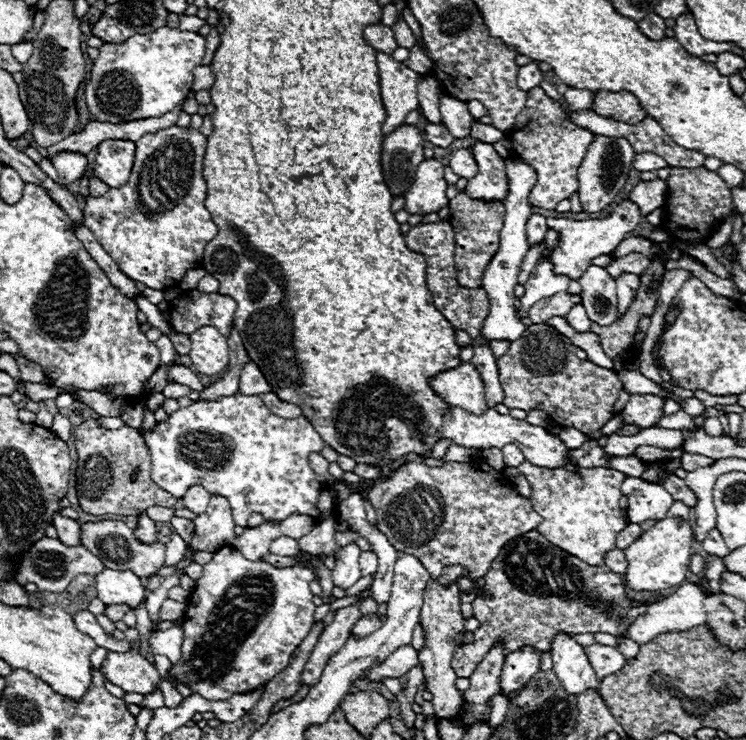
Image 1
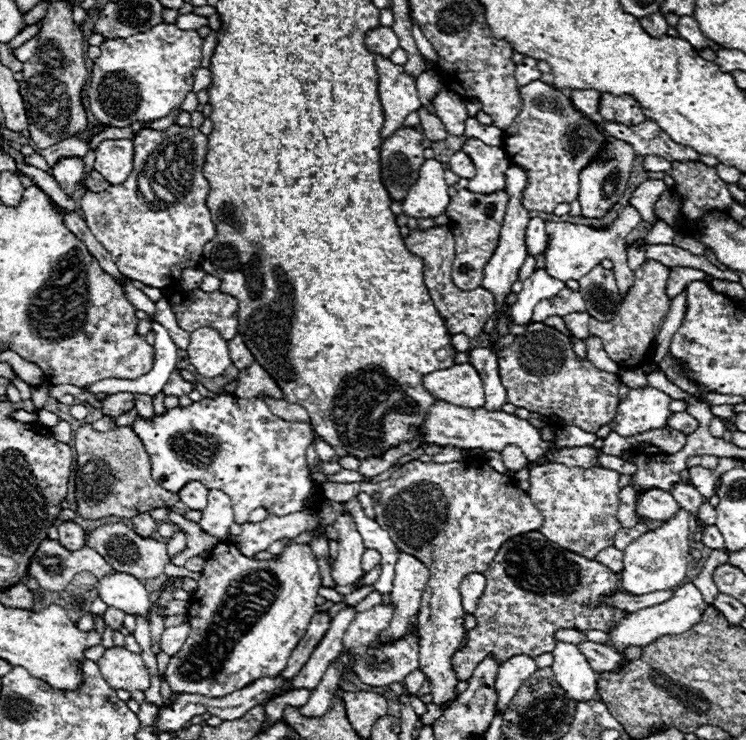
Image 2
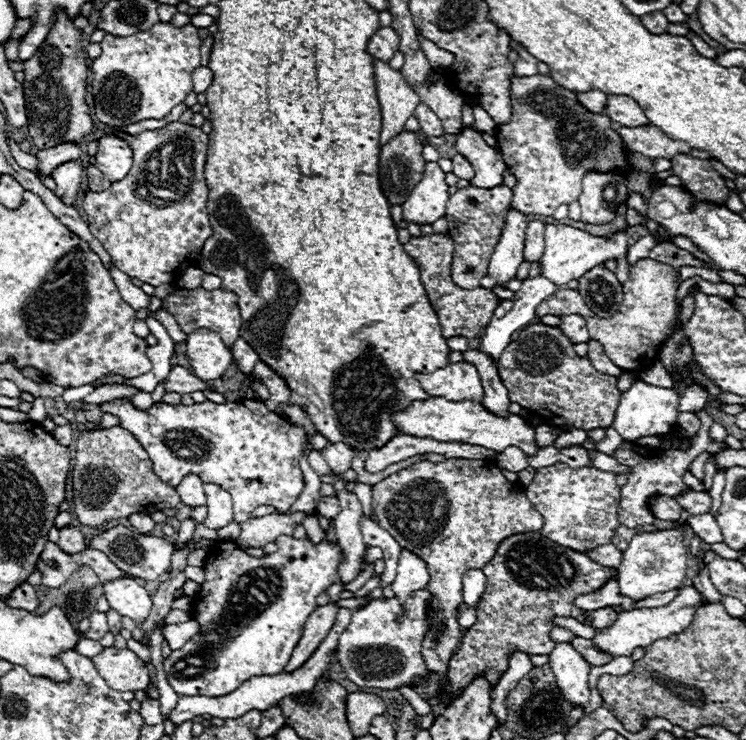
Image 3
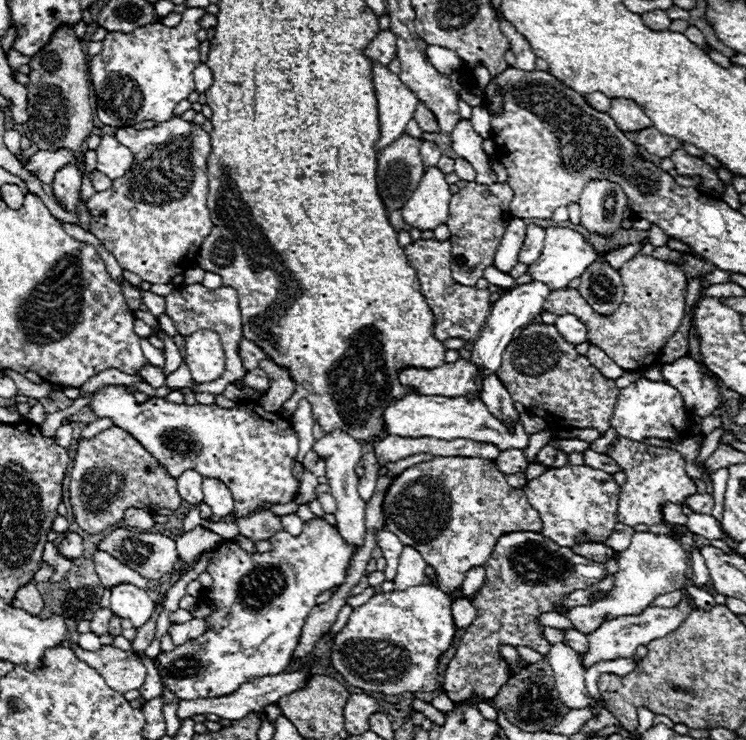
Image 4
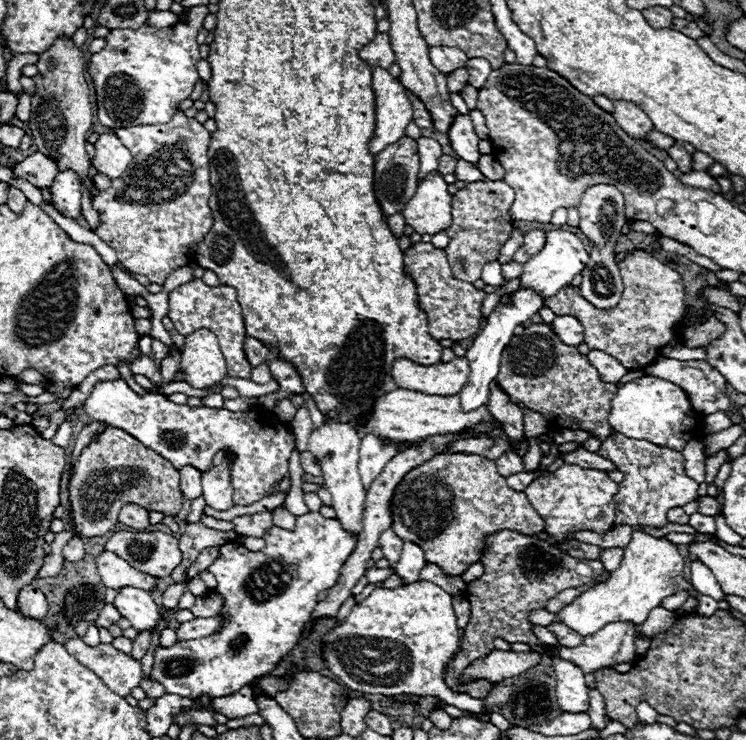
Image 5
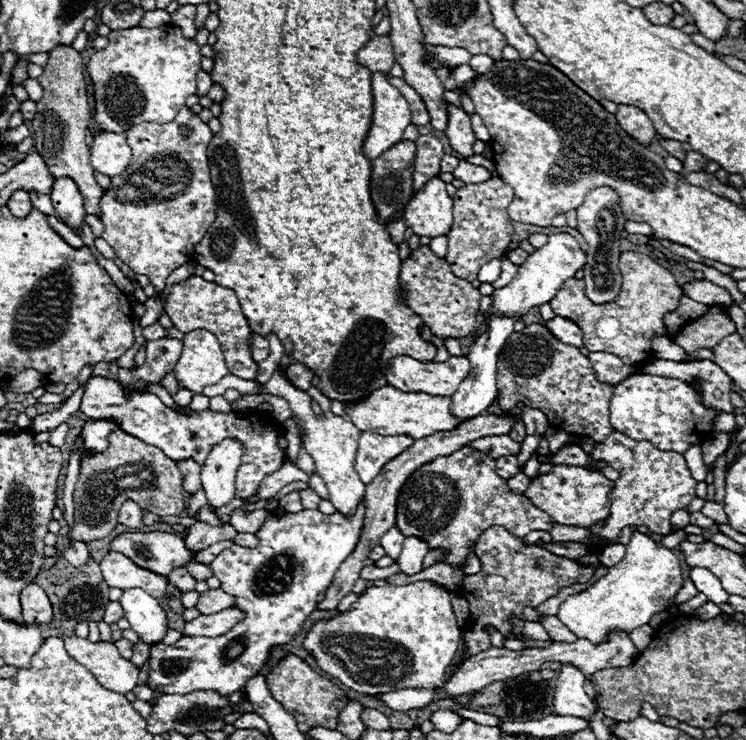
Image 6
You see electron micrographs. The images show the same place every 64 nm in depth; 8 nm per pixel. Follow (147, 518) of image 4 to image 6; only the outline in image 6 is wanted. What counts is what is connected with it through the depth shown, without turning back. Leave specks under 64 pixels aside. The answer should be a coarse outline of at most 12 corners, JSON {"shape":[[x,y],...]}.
{"shape":[[136,502],[122,504],[118,522],[130,528],[144,526],[144,510]]}

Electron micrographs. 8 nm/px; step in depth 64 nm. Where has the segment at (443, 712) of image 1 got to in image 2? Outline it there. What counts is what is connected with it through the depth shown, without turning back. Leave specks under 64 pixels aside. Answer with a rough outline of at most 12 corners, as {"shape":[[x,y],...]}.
{"shape":[[414,460],[370,494],[380,528],[432,576],[418,612],[432,704],[458,696],[460,582],[544,518],[476,460]]}

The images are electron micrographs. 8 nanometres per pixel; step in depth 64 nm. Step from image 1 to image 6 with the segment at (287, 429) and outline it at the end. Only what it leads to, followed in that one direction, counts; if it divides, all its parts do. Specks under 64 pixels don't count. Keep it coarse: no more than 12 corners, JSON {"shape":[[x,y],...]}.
{"shape":[[90,378],[82,414],[114,420],[176,464],[242,444],[236,498],[286,460],[266,412],[192,412]]}

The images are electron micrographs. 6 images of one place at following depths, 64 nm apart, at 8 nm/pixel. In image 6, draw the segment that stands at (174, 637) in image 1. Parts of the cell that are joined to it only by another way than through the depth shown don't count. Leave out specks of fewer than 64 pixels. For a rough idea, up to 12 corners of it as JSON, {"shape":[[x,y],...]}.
{"shape":[[226,608],[186,622],[182,636],[220,636],[242,612]]}

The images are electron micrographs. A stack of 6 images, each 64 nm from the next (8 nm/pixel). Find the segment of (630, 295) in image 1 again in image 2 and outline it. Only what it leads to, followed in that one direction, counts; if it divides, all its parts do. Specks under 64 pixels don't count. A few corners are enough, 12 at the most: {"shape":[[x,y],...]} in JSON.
{"shape":[[626,206],[592,228],[548,222],[546,270],[556,280],[580,280],[614,262],[620,298],[634,284],[626,236],[640,222]]}

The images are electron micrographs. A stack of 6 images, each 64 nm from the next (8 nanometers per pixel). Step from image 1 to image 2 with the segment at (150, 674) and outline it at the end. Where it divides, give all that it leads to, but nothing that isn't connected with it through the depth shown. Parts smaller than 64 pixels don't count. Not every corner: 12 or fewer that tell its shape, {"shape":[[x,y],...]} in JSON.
{"shape":[[108,648],[98,668],[110,688],[144,692],[150,674],[140,654]]}

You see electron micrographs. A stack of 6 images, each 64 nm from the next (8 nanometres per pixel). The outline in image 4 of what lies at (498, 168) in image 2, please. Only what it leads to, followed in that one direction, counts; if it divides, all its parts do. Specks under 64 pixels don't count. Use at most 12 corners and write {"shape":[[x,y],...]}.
{"shape":[[460,120],[452,138],[454,152],[476,170],[474,182],[498,182],[484,152],[484,138],[470,120]]}

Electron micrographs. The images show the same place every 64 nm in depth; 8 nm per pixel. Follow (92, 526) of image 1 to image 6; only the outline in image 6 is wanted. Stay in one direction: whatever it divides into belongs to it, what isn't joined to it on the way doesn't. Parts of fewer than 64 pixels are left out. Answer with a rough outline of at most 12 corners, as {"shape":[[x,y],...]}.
{"shape":[[168,532],[120,534],[110,550],[168,576],[190,562],[184,540]]}

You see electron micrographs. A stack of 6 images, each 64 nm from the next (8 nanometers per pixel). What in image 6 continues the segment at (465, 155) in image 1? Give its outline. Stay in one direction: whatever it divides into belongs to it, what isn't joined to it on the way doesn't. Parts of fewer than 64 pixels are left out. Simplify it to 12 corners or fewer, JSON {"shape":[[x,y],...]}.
{"shape":[[460,160],[452,174],[464,184],[490,180],[482,166]]}

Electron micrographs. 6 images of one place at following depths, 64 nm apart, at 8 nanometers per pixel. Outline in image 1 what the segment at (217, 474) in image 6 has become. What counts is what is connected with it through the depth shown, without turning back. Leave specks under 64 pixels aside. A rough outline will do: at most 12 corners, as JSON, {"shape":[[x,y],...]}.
{"shape":[[212,496],[194,518],[194,554],[216,552],[236,540],[230,504]]}

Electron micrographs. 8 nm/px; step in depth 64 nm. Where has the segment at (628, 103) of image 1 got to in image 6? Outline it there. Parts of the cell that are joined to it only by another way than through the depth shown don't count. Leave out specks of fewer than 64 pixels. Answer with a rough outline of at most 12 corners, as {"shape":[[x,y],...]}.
{"shape":[[618,104],[616,120],[640,144],[656,140],[640,108]]}

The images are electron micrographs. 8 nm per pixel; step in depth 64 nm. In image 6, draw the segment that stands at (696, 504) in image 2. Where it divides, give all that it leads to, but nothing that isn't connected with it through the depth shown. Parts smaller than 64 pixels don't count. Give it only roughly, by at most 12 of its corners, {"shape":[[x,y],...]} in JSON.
{"shape":[[720,502],[702,506],[702,514],[714,522],[728,522]]}

